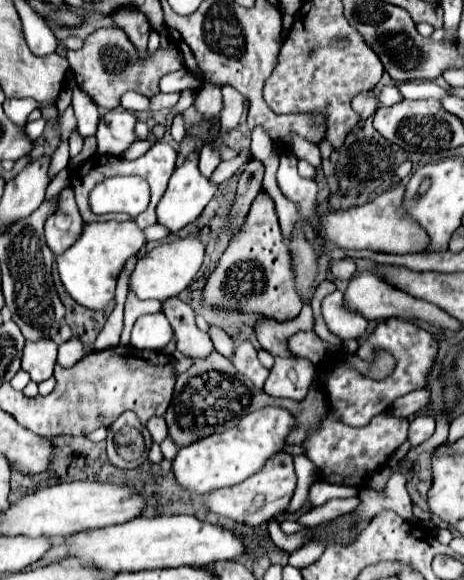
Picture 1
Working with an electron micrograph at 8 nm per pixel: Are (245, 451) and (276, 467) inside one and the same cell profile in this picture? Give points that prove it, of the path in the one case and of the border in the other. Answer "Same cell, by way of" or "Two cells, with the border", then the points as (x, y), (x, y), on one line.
Two cells, with the border (204, 497), (212, 491), (231, 487), (245, 481), (248, 477), (261, 471), (269, 461), (269, 458), (272, 458), (276, 453), (282, 452)

